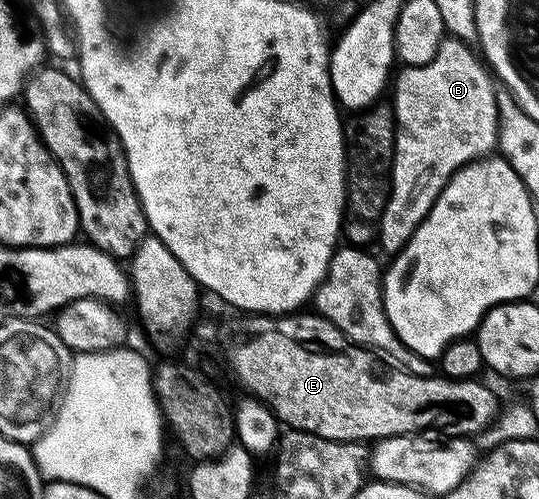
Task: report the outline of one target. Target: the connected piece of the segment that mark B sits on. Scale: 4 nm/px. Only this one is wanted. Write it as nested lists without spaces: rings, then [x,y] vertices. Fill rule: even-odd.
[[[454,43],[446,45],[438,55],[433,57],[431,61],[412,61],[407,60],[406,66],[402,69],[402,74],[398,77],[398,86],[396,92],[398,95],[398,128],[396,130],[396,144],[394,151],[394,183],[390,186],[390,198],[386,204],[386,214],[382,220],[382,231],[380,234],[380,242],[386,248],[387,258],[393,259],[400,255],[400,251],[411,248],[414,244],[414,237],[418,234],[418,228],[422,225],[422,220],[428,215],[428,211],[432,207],[432,203],[438,198],[438,193],[442,189],[442,184],[446,182],[446,177],[450,174],[465,157],[469,157],[483,143],[482,140],[491,136],[491,110],[490,110],[490,88],[484,79],[484,75],[480,71],[480,67],[471,57],[466,54],[465,50],[458,47]]]

